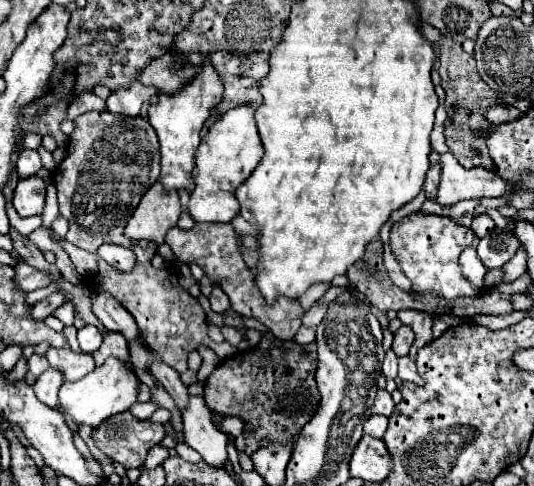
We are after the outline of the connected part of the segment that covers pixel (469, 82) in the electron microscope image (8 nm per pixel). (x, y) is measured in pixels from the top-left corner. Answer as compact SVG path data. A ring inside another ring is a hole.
M442 35L442 41L440 41L440 69L438 69L440 77L442 77L442 87L446 91L446 101L444 101L444 107L446 107L446 113L448 113L448 119L446 119L446 145L448 149L454 153L454 157L458 159L458 163L462 167L484 167L484 169L492 169L496 171L496 163L492 163L492 157L488 155L488 147L486 147L486 139L482 139L482 135L478 135L480 131L482 133L490 133L490 129L494 129L494 123L490 123L486 119L486 111L496 107L496 105L502 105L502 107L510 107L508 103L502 103L500 97L502 93L500 91L492 91L478 75L476 71L476 63L474 63L474 57L468 55L460 43L456 43L454 39Z

